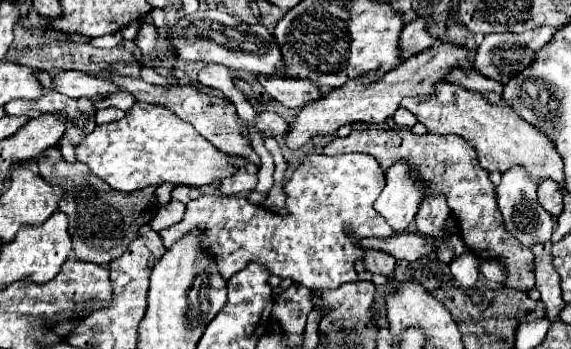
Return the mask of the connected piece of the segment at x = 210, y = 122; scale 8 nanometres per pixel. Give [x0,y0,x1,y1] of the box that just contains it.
[106,75,262,165]

